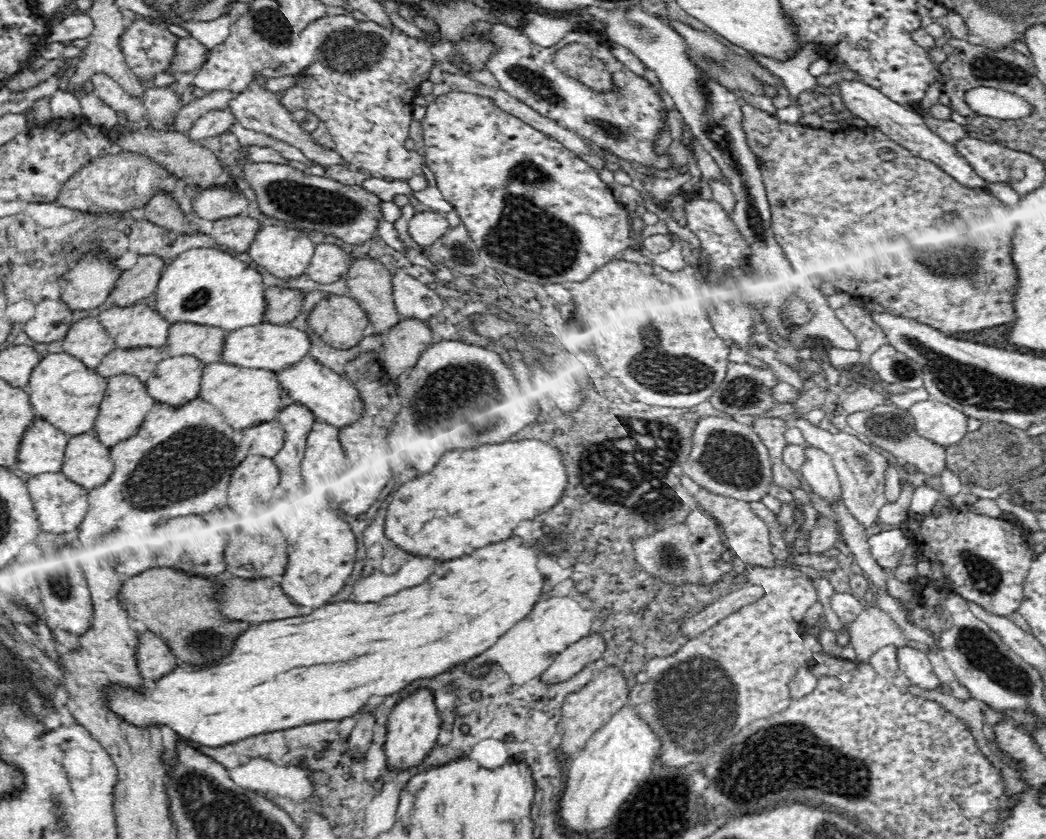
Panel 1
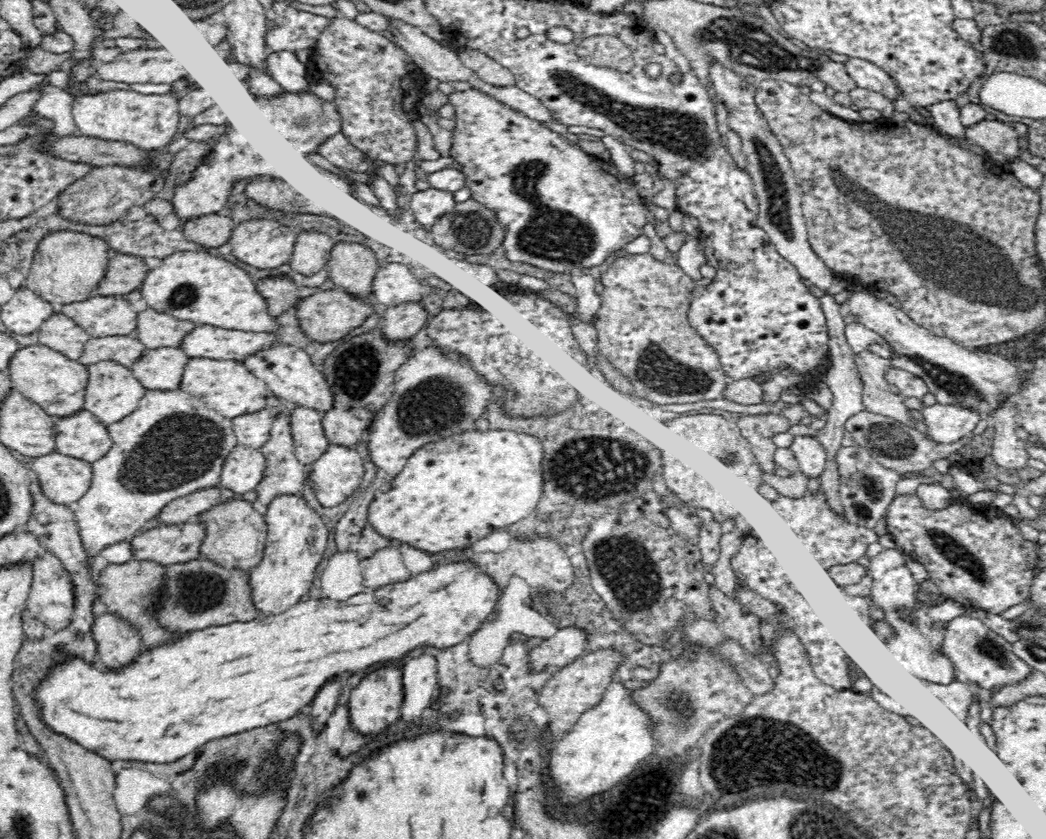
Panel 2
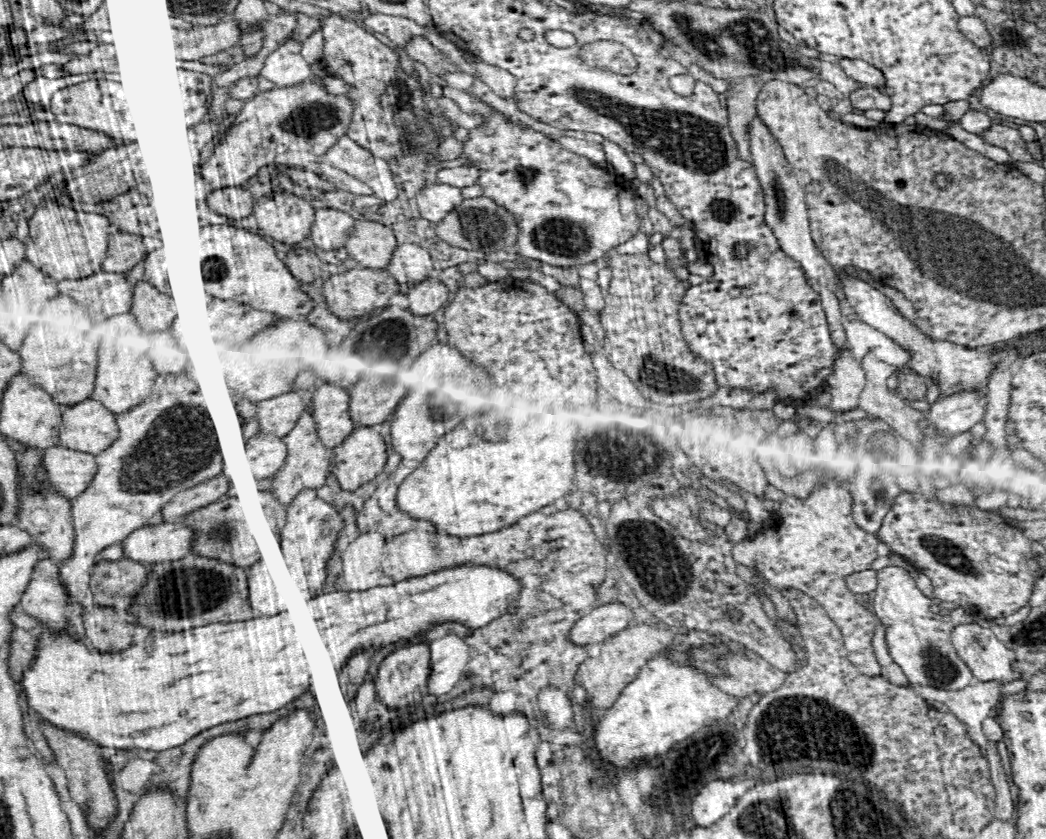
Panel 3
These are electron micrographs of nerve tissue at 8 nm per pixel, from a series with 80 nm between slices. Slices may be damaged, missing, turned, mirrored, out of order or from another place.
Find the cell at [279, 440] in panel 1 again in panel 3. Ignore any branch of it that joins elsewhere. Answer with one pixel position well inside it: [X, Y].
[280, 414]

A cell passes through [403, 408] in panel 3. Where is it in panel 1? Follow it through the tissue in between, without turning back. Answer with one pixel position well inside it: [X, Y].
[460, 398]

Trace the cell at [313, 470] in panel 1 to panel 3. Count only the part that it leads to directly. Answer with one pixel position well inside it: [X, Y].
[331, 412]

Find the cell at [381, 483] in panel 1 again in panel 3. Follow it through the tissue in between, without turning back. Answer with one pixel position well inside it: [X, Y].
[356, 460]

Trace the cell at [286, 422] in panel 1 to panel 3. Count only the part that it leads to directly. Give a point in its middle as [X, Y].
[307, 464]

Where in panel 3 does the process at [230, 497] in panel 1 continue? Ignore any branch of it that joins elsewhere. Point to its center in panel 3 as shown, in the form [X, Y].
[263, 454]

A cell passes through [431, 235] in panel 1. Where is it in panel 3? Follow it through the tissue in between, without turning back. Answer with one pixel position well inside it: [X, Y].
[435, 201]

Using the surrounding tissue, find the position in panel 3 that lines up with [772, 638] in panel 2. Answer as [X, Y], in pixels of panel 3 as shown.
[805, 623]

